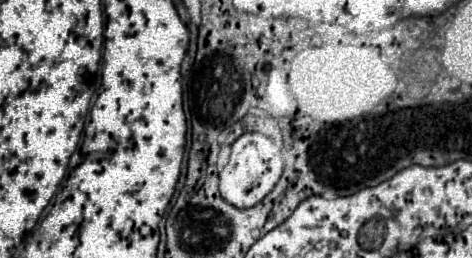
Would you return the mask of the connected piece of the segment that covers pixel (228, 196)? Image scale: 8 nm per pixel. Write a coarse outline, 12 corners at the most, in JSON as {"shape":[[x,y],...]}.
{"shape":[[262,133],[232,143],[220,195],[262,201],[282,175],[282,153]]}

